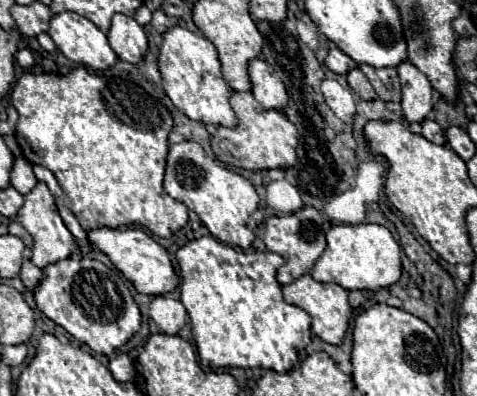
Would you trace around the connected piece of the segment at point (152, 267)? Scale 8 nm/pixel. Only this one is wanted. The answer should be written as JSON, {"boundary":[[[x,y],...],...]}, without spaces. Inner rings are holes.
{"boundary":[[[98,228],[88,230],[88,240],[92,246],[100,248],[114,266],[134,284],[134,288],[140,294],[168,294],[178,286],[178,274],[174,272],[174,266],[170,262],[170,256],[166,248],[162,248],[150,234],[146,234],[140,228]]]}

